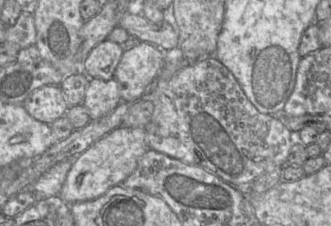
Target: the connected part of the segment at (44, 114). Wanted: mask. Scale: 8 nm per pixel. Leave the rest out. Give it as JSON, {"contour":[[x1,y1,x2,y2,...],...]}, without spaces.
{"contour":[[45,85,33,91,22,103,36,120,47,124,63,117,68,110,60,85]]}

